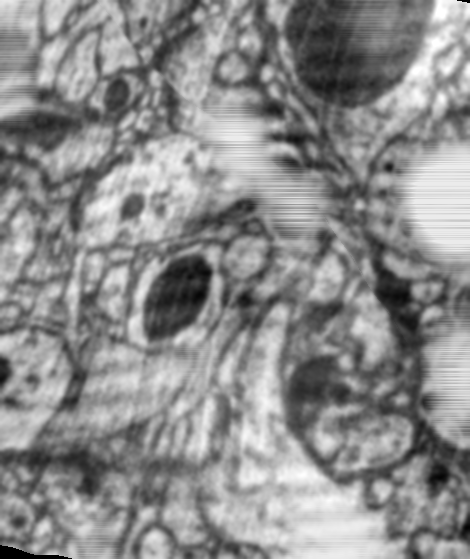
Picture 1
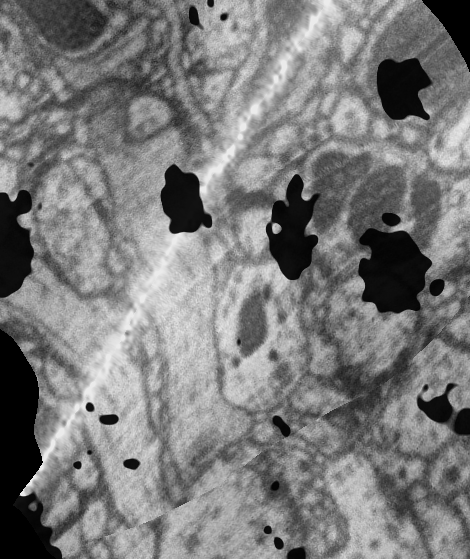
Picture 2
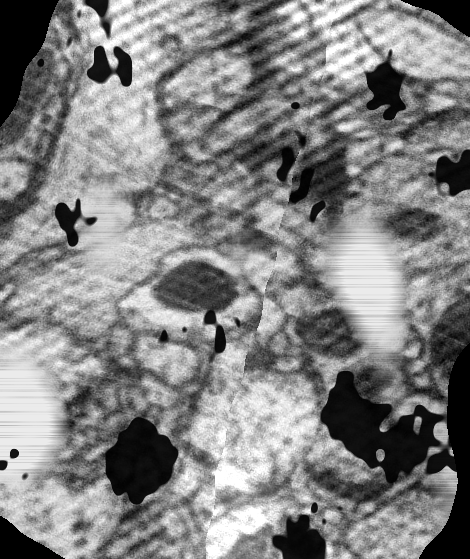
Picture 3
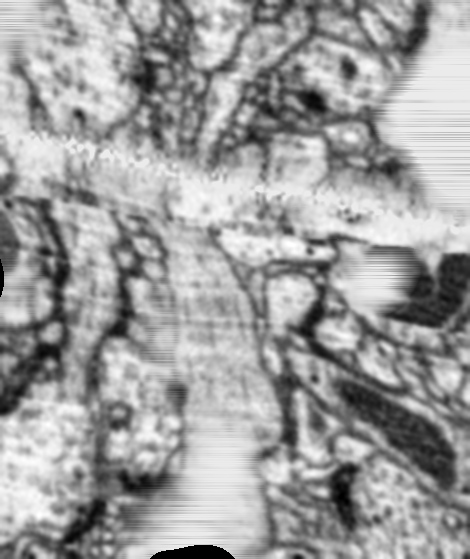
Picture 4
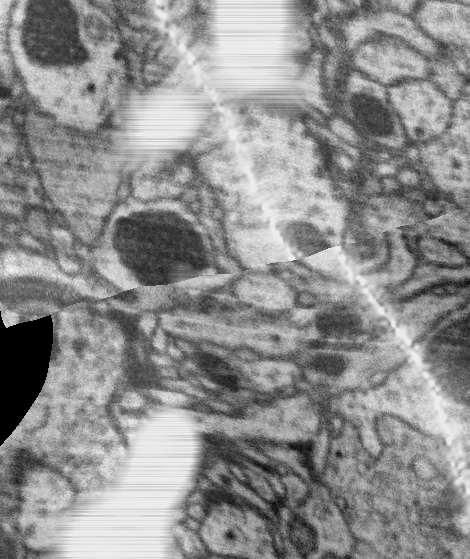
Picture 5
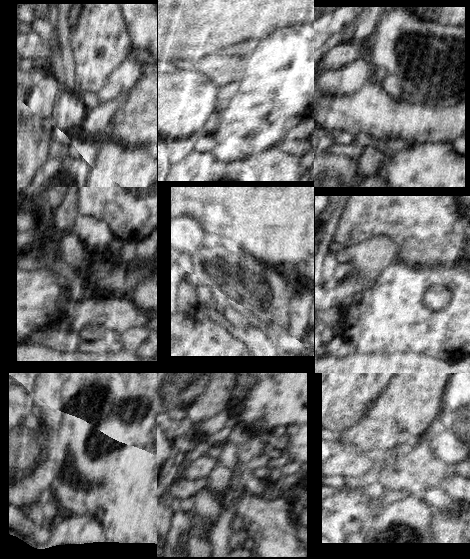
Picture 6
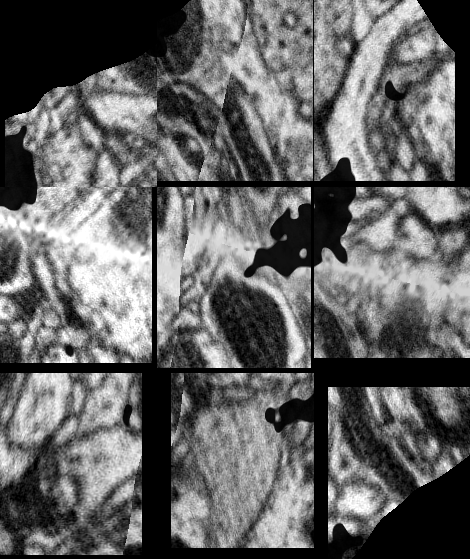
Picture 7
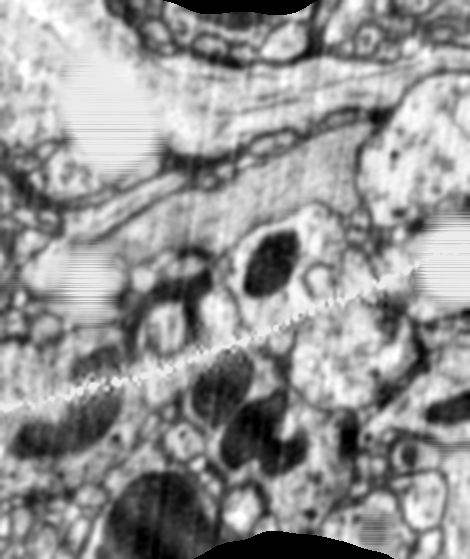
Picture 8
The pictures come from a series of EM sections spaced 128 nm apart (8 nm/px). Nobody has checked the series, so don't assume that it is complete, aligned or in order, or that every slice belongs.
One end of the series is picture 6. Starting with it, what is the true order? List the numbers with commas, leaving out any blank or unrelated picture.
6, 4, 2, 8, 3, 1, 5, 7

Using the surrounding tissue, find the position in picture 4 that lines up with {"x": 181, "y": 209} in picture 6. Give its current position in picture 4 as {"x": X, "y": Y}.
{"x": 264, "y": 477}

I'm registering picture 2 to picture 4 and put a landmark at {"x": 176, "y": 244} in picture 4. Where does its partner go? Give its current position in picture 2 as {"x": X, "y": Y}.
{"x": 186, "y": 360}

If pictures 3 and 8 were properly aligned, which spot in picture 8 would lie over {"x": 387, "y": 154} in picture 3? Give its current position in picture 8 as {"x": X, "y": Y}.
{"x": 26, "y": 338}

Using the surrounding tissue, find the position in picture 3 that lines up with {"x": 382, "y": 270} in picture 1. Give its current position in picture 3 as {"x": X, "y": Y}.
{"x": 343, "y": 184}

